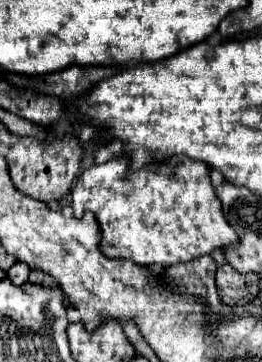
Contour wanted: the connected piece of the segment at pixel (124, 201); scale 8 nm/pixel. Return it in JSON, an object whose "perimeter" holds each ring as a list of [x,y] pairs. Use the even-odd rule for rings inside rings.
{"perimeter":[[[114,157],[104,165],[92,165],[86,169],[76,187],[72,189],[74,199],[74,213],[84,215],[84,211],[92,211],[100,223],[102,229],[102,253],[110,259],[132,259],[136,263],[148,263],[148,265],[160,265],[170,267],[178,263],[192,261],[202,255],[210,255],[216,249],[230,247],[238,243],[236,231],[228,225],[222,213],[220,199],[216,197],[216,191],[210,181],[210,171],[204,167],[204,161],[186,161],[180,165],[174,165],[174,159],[160,165],[160,169],[140,169],[126,177],[128,159],[126,157]]]}

